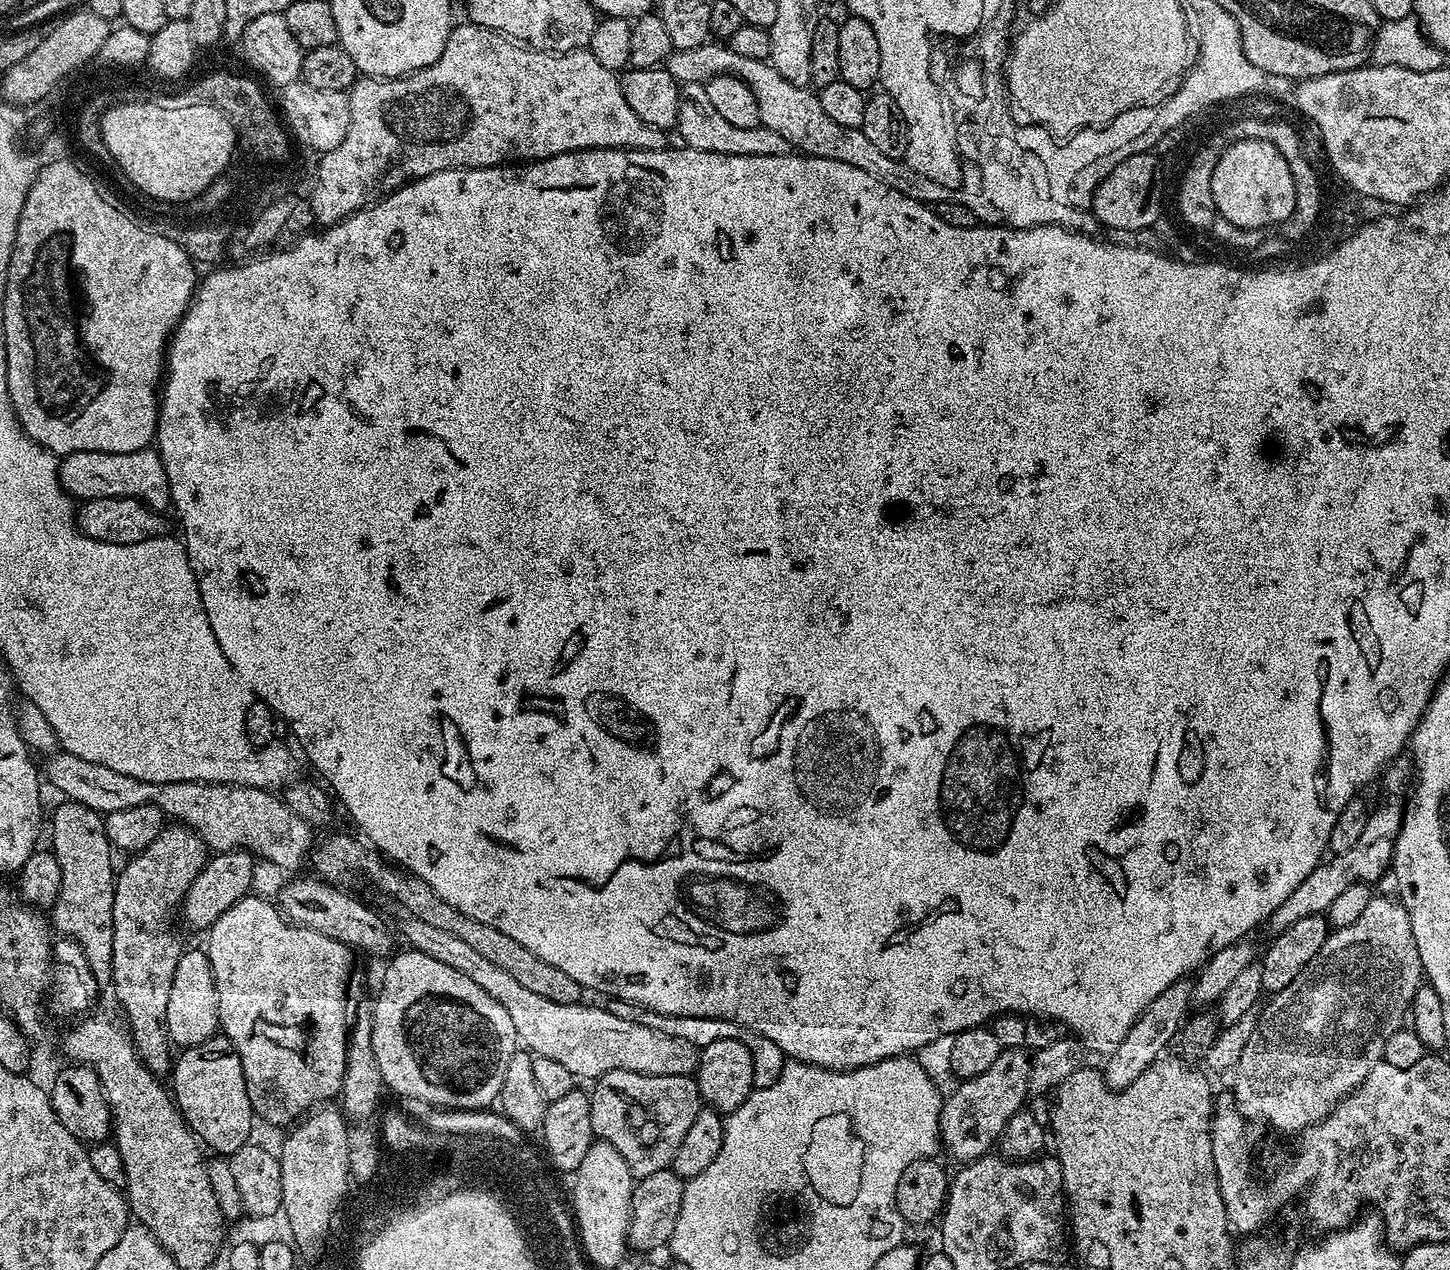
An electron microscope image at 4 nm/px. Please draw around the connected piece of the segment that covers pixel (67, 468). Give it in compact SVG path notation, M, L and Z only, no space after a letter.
M151 447L130 454L75 452L59 461L60 484L69 496L83 502L94 498L134 498L163 513L172 503L170 482L162 466L160 453Z

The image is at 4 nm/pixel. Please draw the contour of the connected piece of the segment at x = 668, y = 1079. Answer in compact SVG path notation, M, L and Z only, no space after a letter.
M626 1070L607 1072L605 1076L595 1081L596 1089L591 1089L590 1122L592 1134L596 1140L604 1140L626 1161L630 1166L633 1177L649 1176L663 1168L672 1167L674 1154L678 1154L678 1146L682 1146L682 1138L686 1138L686 1130L698 1118L702 1101L700 1091L692 1076L651 1076L638 1074Z

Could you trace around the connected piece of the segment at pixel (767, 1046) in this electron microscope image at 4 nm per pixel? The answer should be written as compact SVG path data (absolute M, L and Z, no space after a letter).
M609 999L606 1004L610 1014L614 1018L626 1018L626 1022L638 1022L638 1026L650 1026L650 1030L658 1030L662 1034L670 1034L670 1038L682 1038L685 1042L694 1042L696 1048L710 1046L710 1042L718 1042L718 1038L734 1038L734 1042L742 1042L746 1050L750 1050L750 1058L754 1058L754 1082L757 1088L774 1086L784 1069L786 1059L784 1052L770 1038L762 1038L754 1030L744 1028L734 1022L726 1022L718 1018L690 1018L678 1014L662 1014L658 1010L643 1008L641 1004L631 1004L628 1000Z

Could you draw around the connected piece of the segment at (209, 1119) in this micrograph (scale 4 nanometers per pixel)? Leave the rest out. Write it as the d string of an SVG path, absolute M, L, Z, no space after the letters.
M217 1034L198 1046L183 1049L175 1057L171 1080L170 1091L176 1106L205 1149L213 1148L213 1153L231 1158L243 1144L249 1143L254 1113L250 1094L246 1094L242 1062L227 1036Z

